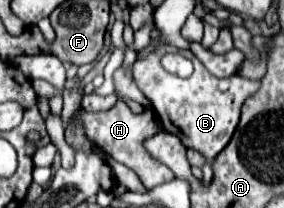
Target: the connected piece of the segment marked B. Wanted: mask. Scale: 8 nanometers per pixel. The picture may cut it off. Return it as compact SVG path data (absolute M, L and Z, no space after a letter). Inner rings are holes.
M164 46L160 50L152 52L148 58L138 60L134 64L134 78L136 78L138 88L152 102L152 106L154 106L154 110L162 122L162 128L166 132L176 134L184 146L198 150L210 162L230 142L230 138L238 126L240 108L242 108L244 100L248 96L252 96L260 86L260 82L240 78L238 74L234 74L228 80L218 80L216 76L212 76L204 68L204 64L190 50L176 50L172 46ZM168 52L178 52L178 54L186 56L188 60L192 60L194 62L194 74L184 80L184 78L178 78L178 76L166 72L162 68L160 60Z

